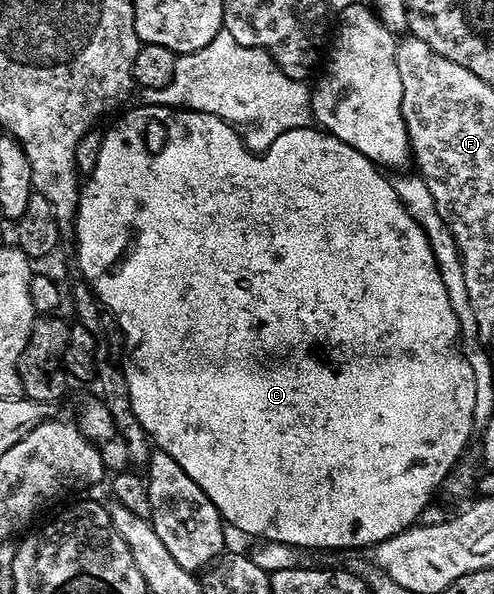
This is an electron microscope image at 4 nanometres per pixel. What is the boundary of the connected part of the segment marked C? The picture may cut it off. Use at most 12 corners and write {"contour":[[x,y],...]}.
{"contour":[[132,108],[76,211],[130,406],[257,541],[474,431],[430,242],[316,126]]}

